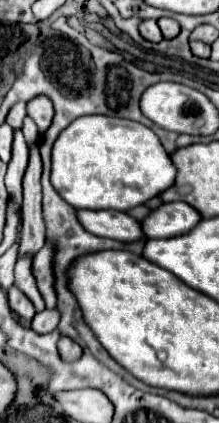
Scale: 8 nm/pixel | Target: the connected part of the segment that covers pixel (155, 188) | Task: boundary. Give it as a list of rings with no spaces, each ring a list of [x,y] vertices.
[[[107,115],[75,119],[53,145],[51,183],[75,209],[129,211],[173,187],[177,169],[159,137],[145,125]]]

